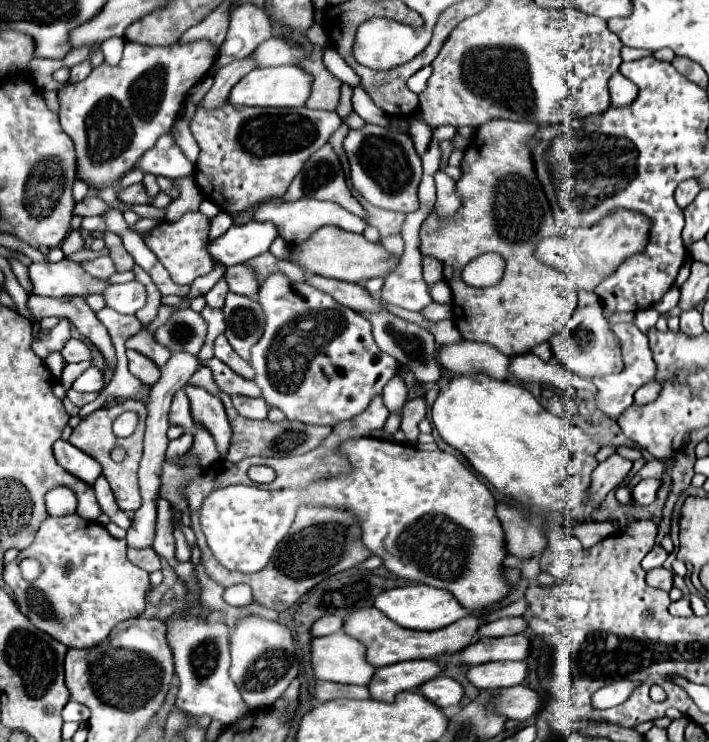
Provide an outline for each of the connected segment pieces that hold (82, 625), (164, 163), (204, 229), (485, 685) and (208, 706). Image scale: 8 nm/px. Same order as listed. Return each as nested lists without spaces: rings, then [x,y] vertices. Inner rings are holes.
[[[78,515],[48,517],[40,525],[34,543],[20,551],[20,555],[4,567],[4,581],[12,589],[18,609],[30,619],[34,627],[74,649],[94,647],[102,643],[120,621],[142,615],[146,605],[146,591],[150,589],[148,573],[128,561],[126,541],[110,537],[110,533],[100,523],[86,521]],[[28,557],[40,561],[42,565],[42,573],[34,581],[26,581],[20,573],[20,561]]]
[[[170,133],[162,135],[158,143],[136,161],[134,169],[140,169],[142,173],[150,173],[154,177],[168,177],[168,179],[188,177],[194,173],[194,165],[190,165],[190,161],[174,145]]]
[[[190,211],[174,223],[164,221],[158,227],[154,227],[150,233],[144,233],[144,241],[154,251],[158,261],[166,267],[172,281],[176,281],[180,285],[192,285],[194,279],[208,275],[214,269],[214,261],[210,259],[210,255],[206,255],[209,229],[210,219],[204,213]]]
[[[522,661],[482,663],[482,665],[474,665],[466,671],[466,679],[480,691],[520,685],[524,677],[526,677],[526,663],[522,663]]]
[[[170,619],[168,625],[168,645],[174,653],[176,675],[180,679],[180,691],[176,695],[176,707],[190,715],[208,715],[210,719],[232,725],[244,715],[248,707],[240,697],[238,687],[228,675],[230,669],[230,631],[220,623],[208,623],[204,619]]]

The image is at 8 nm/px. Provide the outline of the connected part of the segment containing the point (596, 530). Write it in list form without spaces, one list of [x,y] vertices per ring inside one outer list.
[[[586,523],[586,525],[576,525],[576,527],[568,527],[568,533],[576,535],[582,543],[584,549],[594,547],[598,541],[606,539],[608,535],[616,533],[616,525],[614,523]]]

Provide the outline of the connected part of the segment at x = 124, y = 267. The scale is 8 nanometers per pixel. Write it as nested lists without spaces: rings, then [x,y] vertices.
[[[108,235],[108,247],[110,247],[110,257],[112,257],[114,265],[116,265],[116,271],[122,273],[122,271],[128,271],[128,269],[134,267],[132,255],[122,247],[122,243],[120,243],[118,237]]]

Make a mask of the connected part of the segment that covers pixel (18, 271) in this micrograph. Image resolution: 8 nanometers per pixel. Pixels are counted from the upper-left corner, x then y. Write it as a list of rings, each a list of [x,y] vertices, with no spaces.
[[[8,259],[8,261],[10,261],[10,265],[12,265],[12,271],[14,271],[18,283],[26,289],[26,293],[30,293],[32,287],[30,287],[30,279],[28,279],[28,267],[22,265],[18,259]]]

